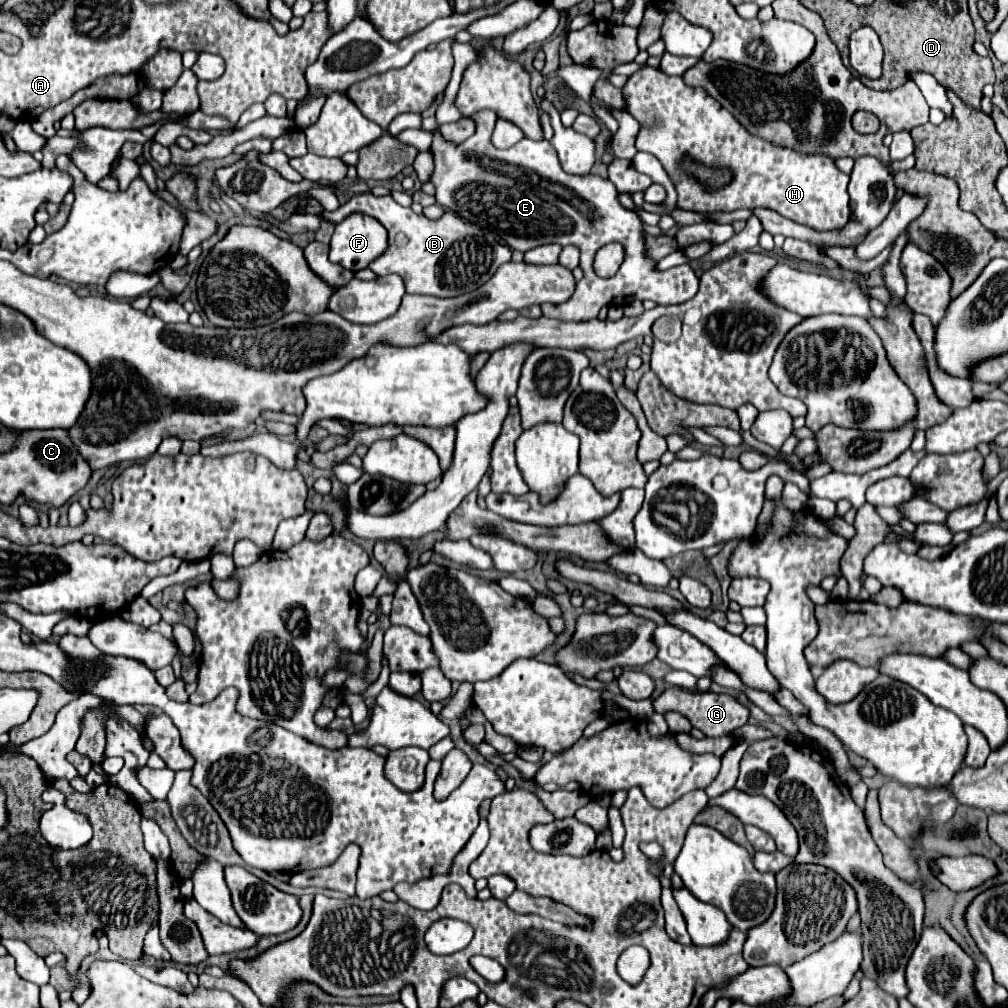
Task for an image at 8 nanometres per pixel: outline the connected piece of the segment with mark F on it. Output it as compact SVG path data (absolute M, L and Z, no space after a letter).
M351 213L335 227L329 259L349 271L361 271L385 249L387 229L365 213Z

